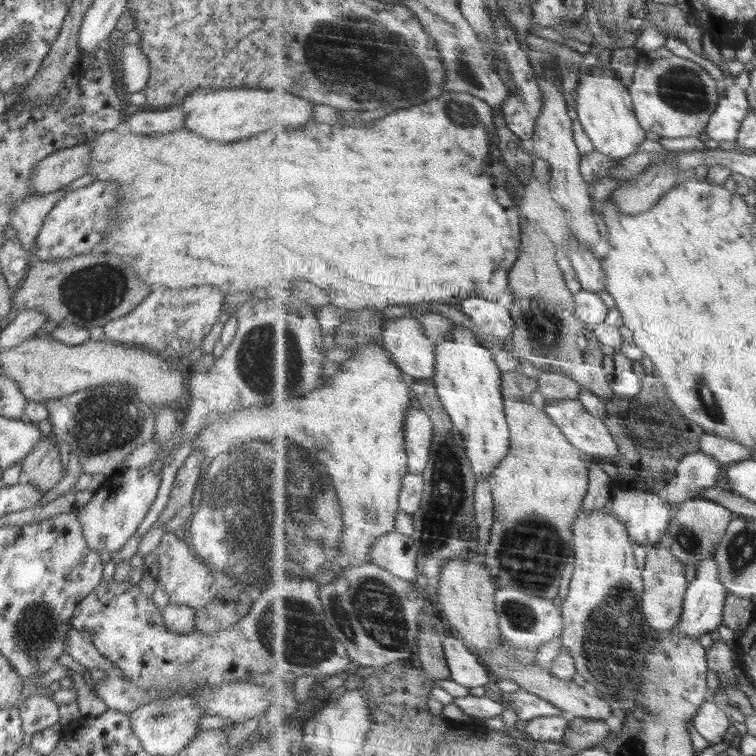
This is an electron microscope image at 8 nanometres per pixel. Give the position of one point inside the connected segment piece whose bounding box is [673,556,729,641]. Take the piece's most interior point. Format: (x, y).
(704, 610)

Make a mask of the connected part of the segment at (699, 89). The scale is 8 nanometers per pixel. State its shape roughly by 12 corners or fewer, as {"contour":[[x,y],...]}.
{"contour":[[666,46],[630,86],[641,124],[700,137],[721,100],[706,68]]}

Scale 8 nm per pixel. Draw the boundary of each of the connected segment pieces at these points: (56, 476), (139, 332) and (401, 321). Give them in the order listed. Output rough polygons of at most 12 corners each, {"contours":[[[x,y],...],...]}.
{"contours":[[[52,433],[26,454],[21,472],[44,494],[64,479]],[[154,285],[104,339],[183,355],[202,346],[224,294]],[[415,316],[381,340],[411,379],[435,379],[438,343]]]}

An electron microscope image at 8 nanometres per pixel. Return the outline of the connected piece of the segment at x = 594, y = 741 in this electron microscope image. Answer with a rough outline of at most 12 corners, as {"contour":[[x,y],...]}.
{"contour":[[572,717],[562,741],[583,751],[602,744],[606,720]]}

